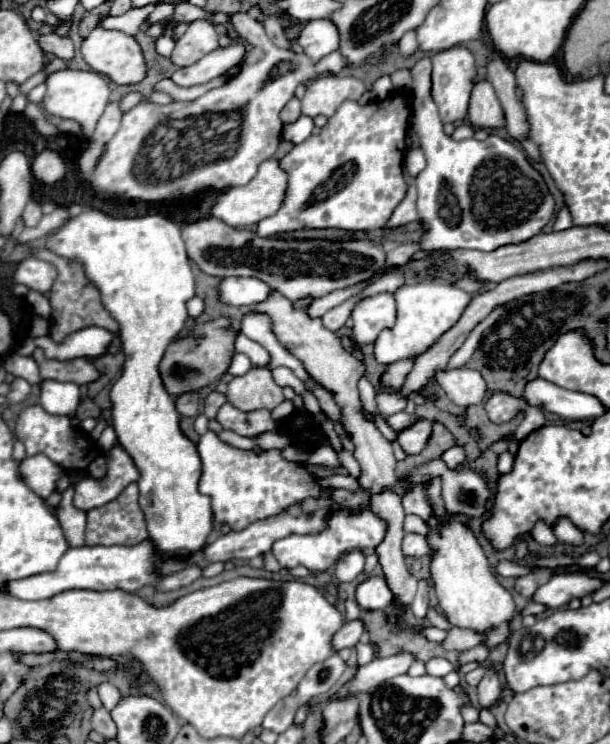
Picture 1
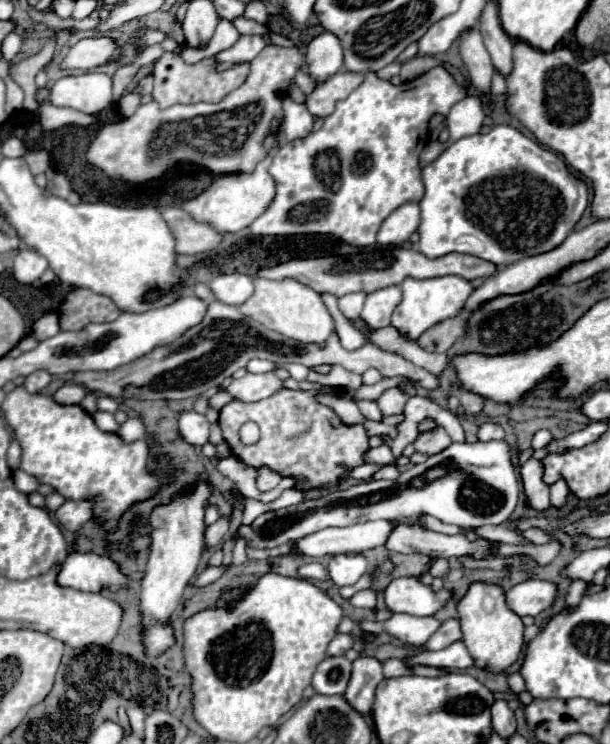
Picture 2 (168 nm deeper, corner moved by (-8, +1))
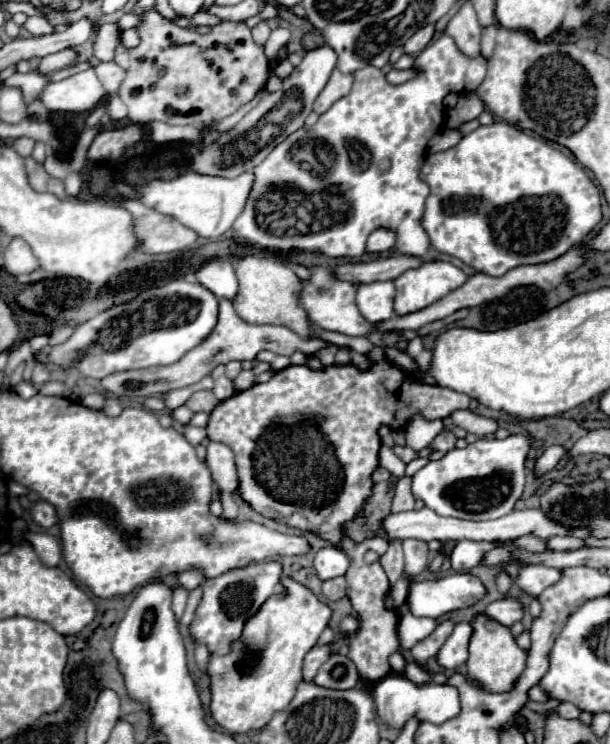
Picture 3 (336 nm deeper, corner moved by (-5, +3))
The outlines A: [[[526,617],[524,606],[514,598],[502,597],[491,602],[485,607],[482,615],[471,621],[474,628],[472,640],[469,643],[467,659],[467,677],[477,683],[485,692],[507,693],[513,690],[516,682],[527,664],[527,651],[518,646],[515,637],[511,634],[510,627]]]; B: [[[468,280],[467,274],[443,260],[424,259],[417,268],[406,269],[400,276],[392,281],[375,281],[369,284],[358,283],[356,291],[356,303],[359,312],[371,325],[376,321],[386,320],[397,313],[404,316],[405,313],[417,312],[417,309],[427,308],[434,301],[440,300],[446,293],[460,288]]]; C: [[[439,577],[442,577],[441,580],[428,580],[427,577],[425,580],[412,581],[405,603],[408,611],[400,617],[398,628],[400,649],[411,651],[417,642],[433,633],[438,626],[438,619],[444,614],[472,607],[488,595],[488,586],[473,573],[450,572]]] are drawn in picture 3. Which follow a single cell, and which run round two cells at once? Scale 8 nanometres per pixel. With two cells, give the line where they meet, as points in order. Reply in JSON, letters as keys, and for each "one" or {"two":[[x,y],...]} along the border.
{"A":{"two":[[481,615],[494,619],[509,628]]},"B":{"two":[[392,280],[395,289],[393,299],[394,312]]},"C":{"two":[[408,611],[414,615],[437,619]]}}

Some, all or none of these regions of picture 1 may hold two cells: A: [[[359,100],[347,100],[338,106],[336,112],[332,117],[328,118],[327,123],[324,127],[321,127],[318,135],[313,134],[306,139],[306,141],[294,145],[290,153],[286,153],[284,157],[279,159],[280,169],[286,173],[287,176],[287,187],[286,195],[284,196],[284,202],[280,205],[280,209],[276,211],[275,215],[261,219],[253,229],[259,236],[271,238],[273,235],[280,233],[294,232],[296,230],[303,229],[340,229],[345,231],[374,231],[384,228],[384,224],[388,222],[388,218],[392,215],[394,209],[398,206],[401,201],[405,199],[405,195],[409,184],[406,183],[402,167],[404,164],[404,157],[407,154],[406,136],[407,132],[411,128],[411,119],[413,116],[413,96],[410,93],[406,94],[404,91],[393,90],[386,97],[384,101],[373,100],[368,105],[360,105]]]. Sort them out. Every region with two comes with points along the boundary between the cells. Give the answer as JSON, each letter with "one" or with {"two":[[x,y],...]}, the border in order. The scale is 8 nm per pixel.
{"A":"one"}

